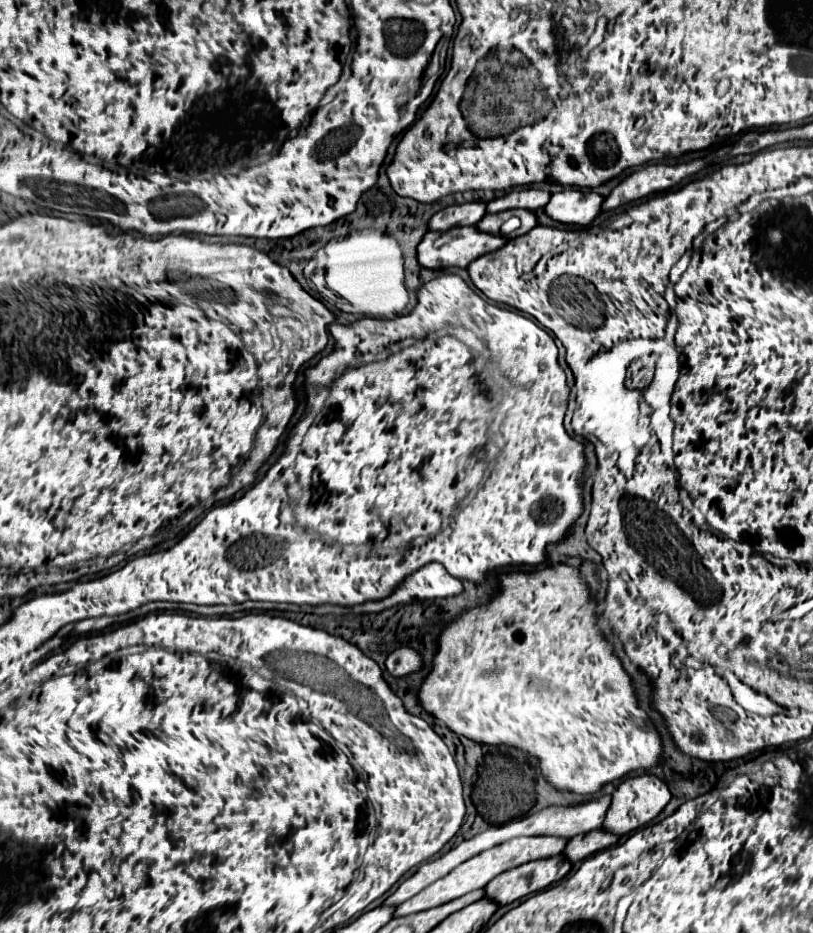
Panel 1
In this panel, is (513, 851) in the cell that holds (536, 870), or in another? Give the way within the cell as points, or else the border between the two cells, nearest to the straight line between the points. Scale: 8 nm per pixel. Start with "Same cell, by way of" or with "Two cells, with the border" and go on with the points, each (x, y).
Two cells, with the border (483, 889), (490, 881), (494, 880), (494, 877), (510, 869), (518, 868), (524, 863), (530, 863), (530, 861), (539, 861), (543, 858), (562, 854)

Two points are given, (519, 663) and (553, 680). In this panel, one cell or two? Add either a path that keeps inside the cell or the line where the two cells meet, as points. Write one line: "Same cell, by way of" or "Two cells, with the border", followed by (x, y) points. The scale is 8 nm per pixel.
Same cell, by way of (536, 670)

